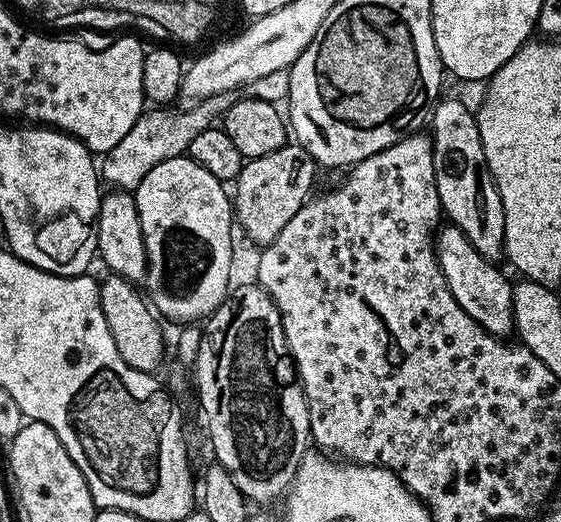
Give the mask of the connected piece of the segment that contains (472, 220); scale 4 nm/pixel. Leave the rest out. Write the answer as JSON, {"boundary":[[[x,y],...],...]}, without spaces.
{"boundary":[[[439,98],[433,104],[433,111],[429,130],[434,149],[436,193],[440,197],[442,214],[453,226],[461,229],[464,237],[472,241],[483,257],[491,261],[501,260],[508,234],[508,213],[486,164],[477,118],[458,99]]]}

